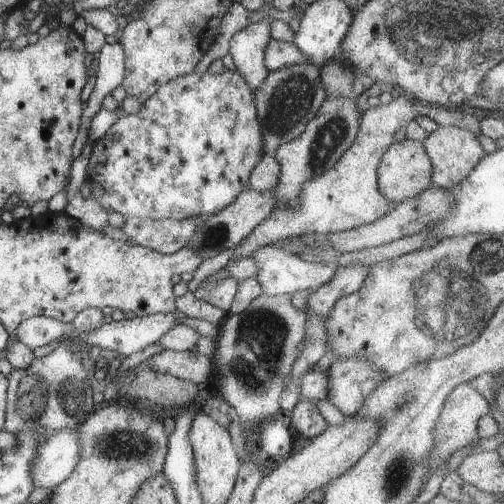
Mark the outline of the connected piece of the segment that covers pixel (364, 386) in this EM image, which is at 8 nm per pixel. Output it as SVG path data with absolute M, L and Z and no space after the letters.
M341 358L331 364L326 371L329 379L327 399L332 406L336 406L346 416L354 415L366 402L368 395L383 381L385 375L381 373L372 361L357 358Z

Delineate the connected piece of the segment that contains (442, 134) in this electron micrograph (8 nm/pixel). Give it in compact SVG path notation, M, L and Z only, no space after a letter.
M439 126L422 143L431 160L432 185L449 191L461 183L486 155L478 137L473 132L458 127Z

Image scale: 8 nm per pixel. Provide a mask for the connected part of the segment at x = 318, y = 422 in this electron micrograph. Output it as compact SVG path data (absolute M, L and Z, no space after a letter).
M300 400L289 416L292 431L302 434L304 438L313 439L328 426L316 407L316 401Z

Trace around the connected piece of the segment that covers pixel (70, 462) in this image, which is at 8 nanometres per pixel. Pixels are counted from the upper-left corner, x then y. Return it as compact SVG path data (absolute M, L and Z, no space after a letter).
M60 429L37 446L30 469L36 488L55 489L78 466L81 446L77 430Z

